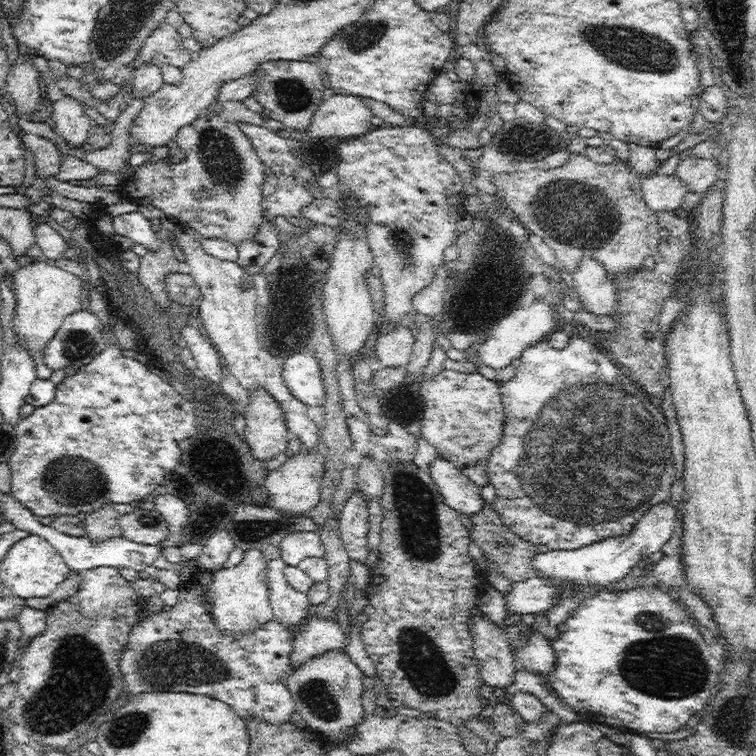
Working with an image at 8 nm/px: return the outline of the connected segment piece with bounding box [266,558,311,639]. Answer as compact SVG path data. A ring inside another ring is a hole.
M280 558L266 562L266 579L268 579L269 601L273 618L284 626L289 637L294 638L292 626L298 626L308 614L311 602L305 593L294 590L286 580L283 570L287 564Z

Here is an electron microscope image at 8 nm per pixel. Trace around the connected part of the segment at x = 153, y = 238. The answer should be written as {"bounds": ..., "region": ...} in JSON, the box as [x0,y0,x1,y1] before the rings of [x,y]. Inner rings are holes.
{"bounds":[113,212,160,251],"region":[[[140,212],[118,215],[113,223],[116,234],[129,238],[134,244],[142,245],[148,251],[160,250],[159,234],[152,230],[151,221]]]}

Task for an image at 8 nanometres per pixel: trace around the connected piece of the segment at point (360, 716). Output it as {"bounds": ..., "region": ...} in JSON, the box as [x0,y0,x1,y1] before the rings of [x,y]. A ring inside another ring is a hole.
{"bounds":[287,650,366,745],"region":[[[344,650],[328,652],[309,658],[288,678],[287,687],[310,729],[326,735],[336,745],[354,738],[354,729],[364,722],[366,714],[362,705],[363,672]]]}

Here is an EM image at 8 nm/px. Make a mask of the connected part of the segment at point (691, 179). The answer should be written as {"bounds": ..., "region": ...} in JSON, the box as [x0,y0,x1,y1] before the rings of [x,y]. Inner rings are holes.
{"bounds":[675,156,726,194],"region":[[[688,156],[685,160],[678,163],[675,169],[676,178],[679,178],[689,189],[689,192],[698,192],[698,194],[704,194],[718,178],[721,170],[724,169],[726,173],[726,168],[721,168],[717,163],[717,159],[712,158],[698,158],[697,156]]]}

